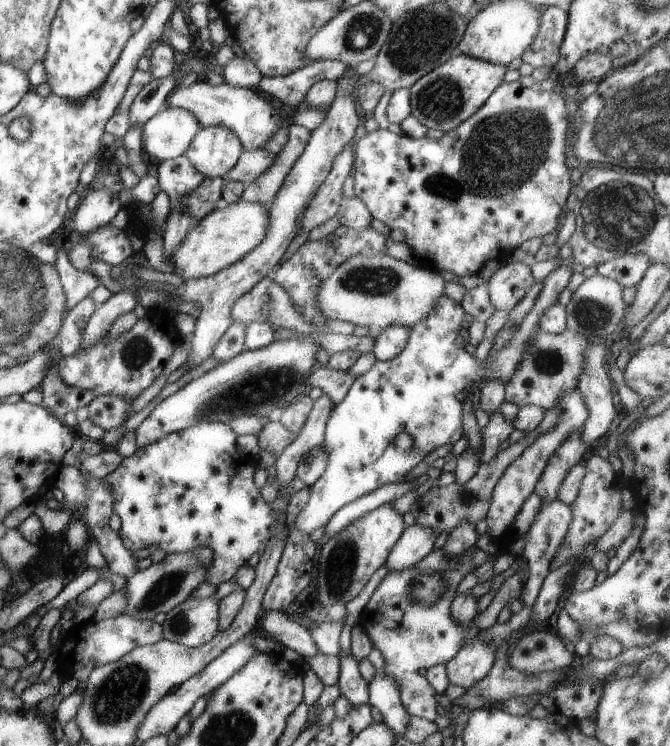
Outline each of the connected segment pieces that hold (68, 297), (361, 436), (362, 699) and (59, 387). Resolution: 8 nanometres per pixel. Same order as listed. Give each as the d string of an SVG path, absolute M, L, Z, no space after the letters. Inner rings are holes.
M66 244L60 250L56 250L56 259L53 264L59 280L61 281L66 307L64 308L64 316L71 310L79 301L82 301L85 296L89 295L97 285L101 284L101 280L95 275L76 270L67 259Z
M571 263L559 264L545 276L533 307L527 312L521 325L511 329L515 333L511 336L509 344L497 352L491 350L491 354L487 353L483 360L476 360L463 349L459 330L461 330L464 312L460 303L444 294L439 296L430 313L410 326L408 341L403 350L391 360L377 361L372 364L367 372L360 374L350 384L343 400L332 406L324 426L323 442L319 444L328 456L327 466L323 474L320 474L319 478L308 487L308 501L295 517L296 527L301 532L311 533L315 528L325 525L329 518L348 502L366 495L382 484L404 481L405 473L423 460L429 452L443 444L452 445L459 439L462 436L463 405L469 400L474 389L479 384L483 386L486 380L501 379L505 384L506 380L510 379L521 357L527 352L526 348L534 339L539 317L547 307L556 302L558 294L565 290L568 278L573 273L571 267ZM401 432L411 436L412 444L404 452L397 452L393 447L393 439Z
M338 652L339 674L336 685L351 706L355 707L368 703L367 681L361 676L358 669L358 662L351 653L343 654Z
M56 334L55 338L45 343L43 348L39 350L39 352L44 353L48 357L50 365L38 386L40 387L42 398L40 405L61 419L66 412L74 411L80 406L89 404L95 395L87 389L65 384L60 379L58 360L61 356L57 350L57 342Z

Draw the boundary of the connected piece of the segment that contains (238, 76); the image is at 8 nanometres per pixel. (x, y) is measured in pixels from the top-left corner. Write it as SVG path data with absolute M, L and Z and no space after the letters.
M234 54L219 71L227 84L255 91L257 91L259 79L262 77L255 63L247 55L241 57Z

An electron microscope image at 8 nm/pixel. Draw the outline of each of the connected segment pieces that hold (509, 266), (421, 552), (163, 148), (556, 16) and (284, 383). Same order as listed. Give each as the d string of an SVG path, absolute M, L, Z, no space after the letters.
M506 263L485 283L488 297L496 310L509 311L534 284L530 263Z
M414 523L403 529L386 558L388 571L401 570L417 564L433 548L436 535L429 527Z
M182 108L157 111L142 124L141 152L156 162L183 155L201 127L195 117Z
M547 7L539 19L530 47L520 56L521 62L530 64L533 68L552 68L567 28L567 19L568 13L563 7Z
M311 335L289 336L271 341L261 348L242 350L233 358L219 361L201 376L192 379L176 392L165 397L134 429L136 448L150 445L172 432L189 428L197 421L225 423L244 414L266 417L274 410L283 410L291 401L307 395L310 386L304 381L313 369L315 352L321 349Z

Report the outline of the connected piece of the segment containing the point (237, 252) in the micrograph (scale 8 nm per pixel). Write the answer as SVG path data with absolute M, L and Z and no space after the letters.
M239 199L222 209L209 211L186 232L172 254L175 274L184 280L208 277L237 262L263 240L268 225L268 206Z

